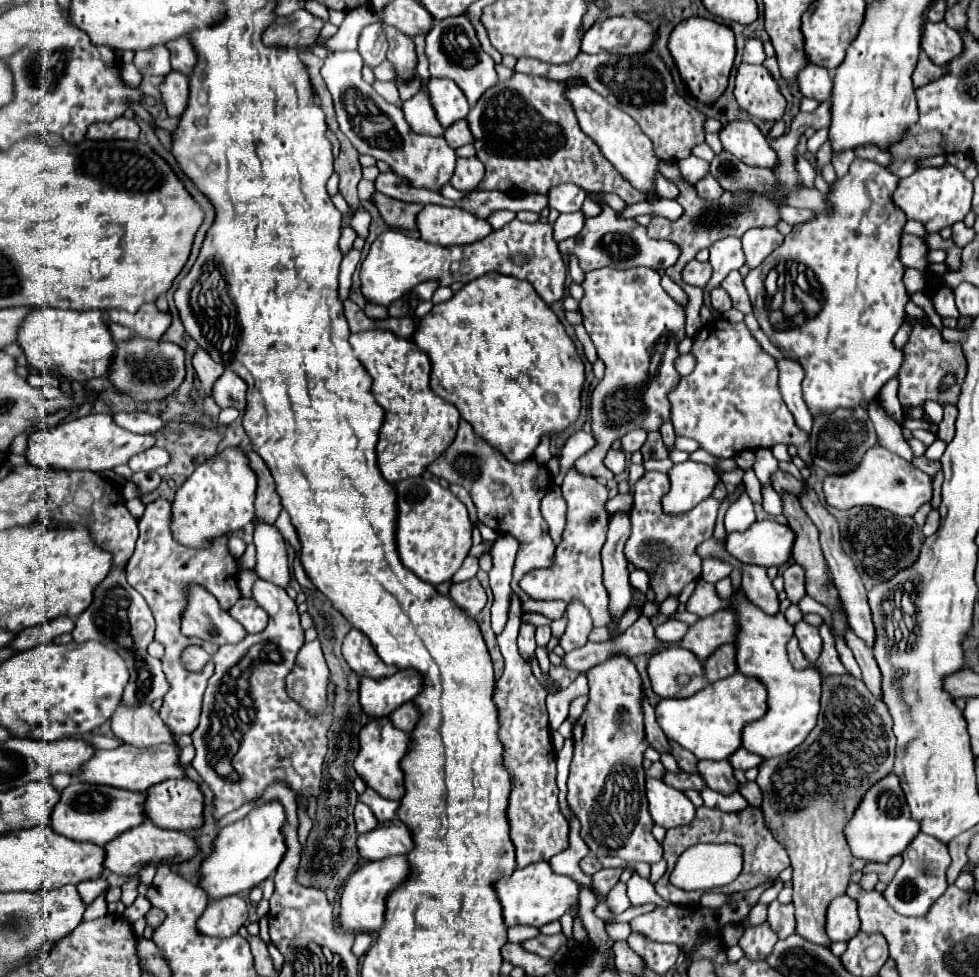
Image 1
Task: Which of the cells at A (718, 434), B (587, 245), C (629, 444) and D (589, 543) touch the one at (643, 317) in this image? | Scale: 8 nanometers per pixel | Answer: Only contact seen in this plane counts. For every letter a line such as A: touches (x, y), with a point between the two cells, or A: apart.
A: touches (668, 398)
B: touches (622, 268)
C: touches (632, 430)
D: touches (584, 474)

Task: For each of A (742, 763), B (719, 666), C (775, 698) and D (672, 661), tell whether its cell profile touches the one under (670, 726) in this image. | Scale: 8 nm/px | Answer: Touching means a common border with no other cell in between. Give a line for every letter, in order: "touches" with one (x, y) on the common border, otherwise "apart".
A: touches (734, 752)
B: touches (724, 678)
C: touches (766, 702)
D: touches (686, 696)

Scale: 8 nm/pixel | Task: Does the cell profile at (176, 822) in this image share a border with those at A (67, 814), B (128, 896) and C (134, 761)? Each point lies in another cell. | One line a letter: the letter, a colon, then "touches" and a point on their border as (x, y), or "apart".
A: touches (144, 806)
B: apart
C: touches (164, 780)

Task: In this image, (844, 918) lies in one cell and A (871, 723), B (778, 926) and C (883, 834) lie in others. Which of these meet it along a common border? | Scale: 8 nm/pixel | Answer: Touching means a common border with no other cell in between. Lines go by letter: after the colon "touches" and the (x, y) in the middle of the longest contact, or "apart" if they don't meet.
A: touches (826, 916)
B: apart
C: apart

